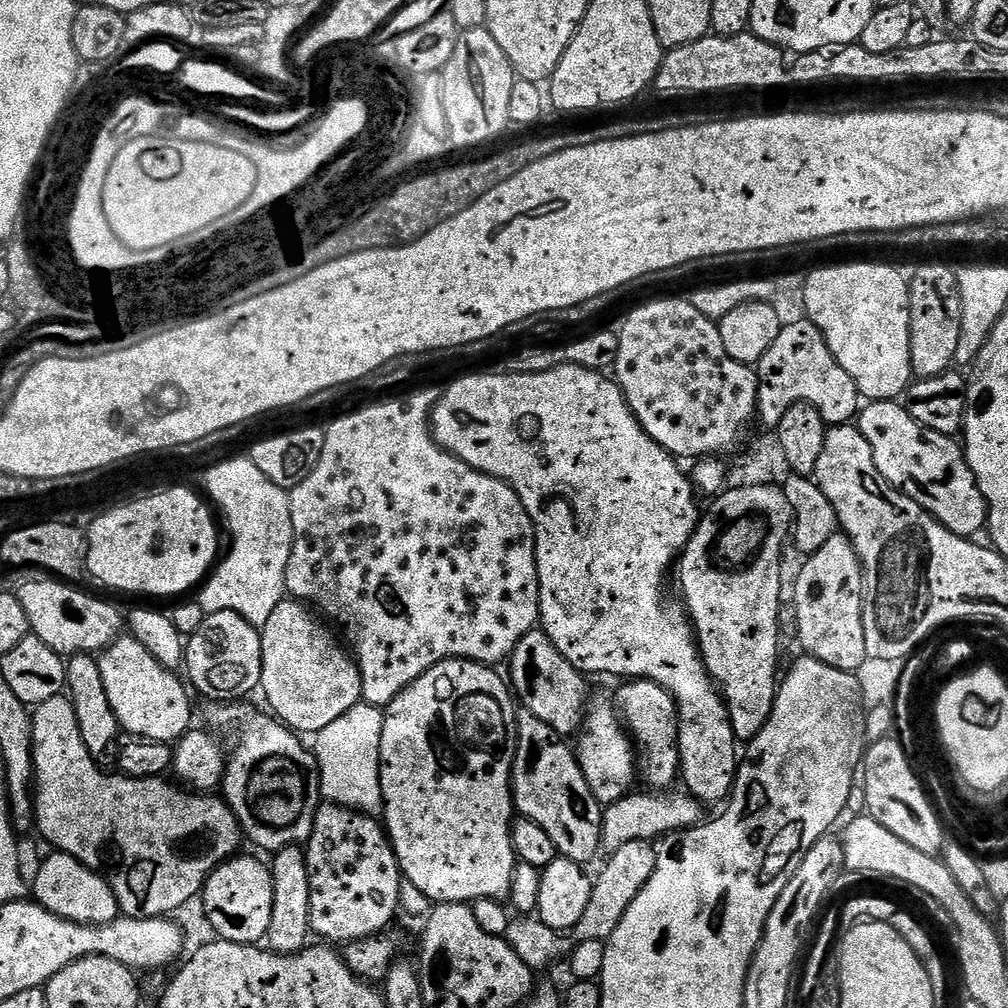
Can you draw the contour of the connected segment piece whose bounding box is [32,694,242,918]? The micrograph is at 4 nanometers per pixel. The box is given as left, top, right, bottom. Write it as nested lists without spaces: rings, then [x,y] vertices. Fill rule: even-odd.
[[[61,694],[35,705],[32,757],[36,775],[35,831],[40,831],[39,835],[50,841],[56,850],[78,858],[88,868],[120,868],[110,876],[110,883],[125,916],[167,917],[183,903],[199,897],[212,871],[241,851],[240,819],[232,812],[227,800],[219,795],[193,794],[175,783],[167,784],[164,776],[147,776],[141,780],[123,774],[107,776],[86,750],[86,742],[82,742],[78,718],[67,695]]]

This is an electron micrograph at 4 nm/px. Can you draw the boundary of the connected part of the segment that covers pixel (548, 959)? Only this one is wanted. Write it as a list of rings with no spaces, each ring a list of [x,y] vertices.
[[[635,840],[615,849],[611,855],[613,857],[607,862],[600,876],[597,875],[593,883],[590,904],[586,906],[582,921],[572,930],[570,937],[554,931],[537,917],[520,916],[513,919],[511,926],[507,928],[505,940],[522,958],[524,964],[536,972],[554,965],[562,958],[567,959],[577,943],[598,940],[606,942],[618,928],[618,922],[625,916],[630,902],[639,896],[647,882],[655,875],[658,853],[657,845],[650,840]]]

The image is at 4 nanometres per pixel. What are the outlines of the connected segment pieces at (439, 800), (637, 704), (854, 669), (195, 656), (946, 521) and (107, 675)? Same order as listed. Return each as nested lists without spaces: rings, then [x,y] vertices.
[[[449,658],[438,662],[426,674],[422,674],[402,694],[398,694],[383,709],[382,746],[380,747],[380,785],[382,786],[382,820],[386,825],[388,838],[409,885],[413,884],[432,902],[442,904],[471,905],[478,900],[500,900],[512,890],[512,880],[518,865],[516,850],[512,845],[514,823],[514,797],[512,795],[512,766],[516,763],[516,742],[518,739],[518,704],[509,681],[496,673],[495,667],[480,664],[477,660]]]
[[[635,679],[627,681],[616,696],[616,706],[619,710],[622,722],[625,728],[632,736],[635,745],[639,748],[638,764],[640,767],[641,777],[649,783],[649,787],[656,790],[664,790],[671,787],[675,779],[679,777],[680,768],[680,749],[677,746],[677,706],[676,700],[670,695],[665,688],[658,686],[650,680]]]
[[[837,534],[803,562],[796,576],[796,632],[803,651],[838,670],[856,674],[868,659],[862,626],[864,571],[858,554],[847,536]]]
[[[230,610],[210,612],[205,615],[202,626],[187,637],[183,663],[188,668],[187,679],[192,679],[191,687],[220,702],[236,702],[248,698],[252,691],[260,688],[262,678],[262,642],[261,629],[246,622],[242,614]]]
[[[895,400],[865,403],[858,413],[860,433],[874,450],[874,466],[902,494],[914,498],[946,530],[959,536],[972,537],[988,522],[988,503],[970,470],[959,439],[926,430]]]
[[[124,634],[113,640],[111,646],[99,653],[98,659],[110,706],[125,733],[145,740],[175,742],[193,727],[192,700],[185,681],[158,662],[135,635]]]

